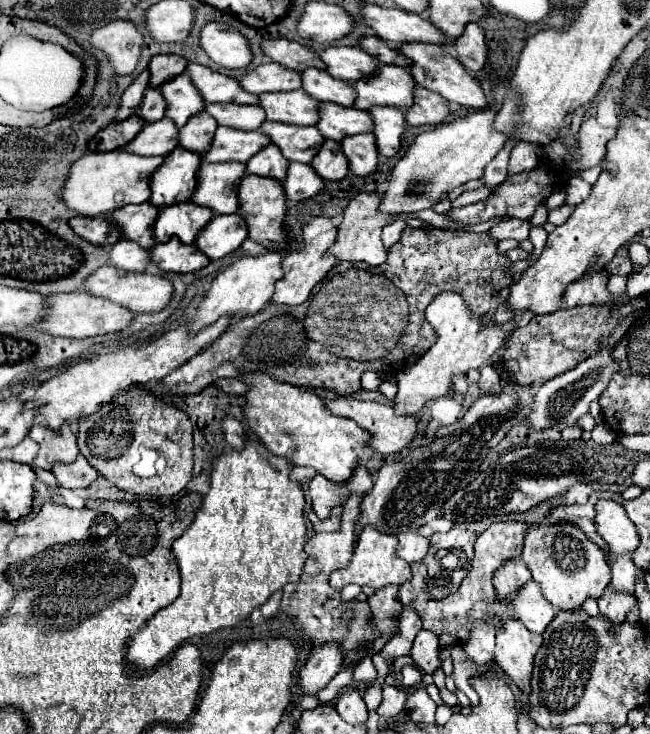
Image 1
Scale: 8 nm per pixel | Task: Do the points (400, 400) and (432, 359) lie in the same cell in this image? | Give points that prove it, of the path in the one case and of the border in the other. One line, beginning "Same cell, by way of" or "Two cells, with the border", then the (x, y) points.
Same cell, by way of (421, 382)

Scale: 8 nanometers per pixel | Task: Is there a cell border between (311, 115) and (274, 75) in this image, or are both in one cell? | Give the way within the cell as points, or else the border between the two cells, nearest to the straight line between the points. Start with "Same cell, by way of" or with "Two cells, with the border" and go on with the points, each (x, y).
Two cells, with the border (259, 95), (264, 93), (283, 93), (302, 88)

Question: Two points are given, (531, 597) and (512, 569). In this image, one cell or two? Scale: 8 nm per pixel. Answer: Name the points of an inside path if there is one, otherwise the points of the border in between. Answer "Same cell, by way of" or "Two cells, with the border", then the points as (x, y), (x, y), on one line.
Two cells, with the border (498, 595), (503, 600), (509, 601), (511, 596), (520, 590), (520, 587), (532, 581)

